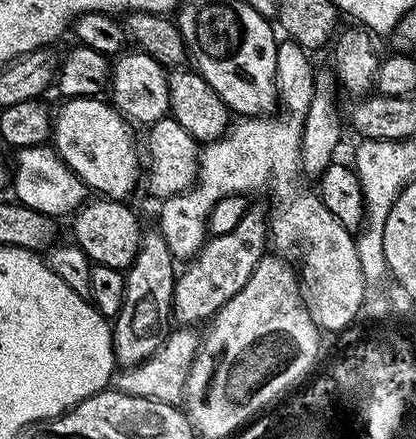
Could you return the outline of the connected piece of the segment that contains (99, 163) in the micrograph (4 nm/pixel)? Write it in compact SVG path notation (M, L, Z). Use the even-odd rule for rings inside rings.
M67 98L52 119L52 146L91 192L122 201L140 183L140 151L134 148L134 135L126 116L103 99Z

